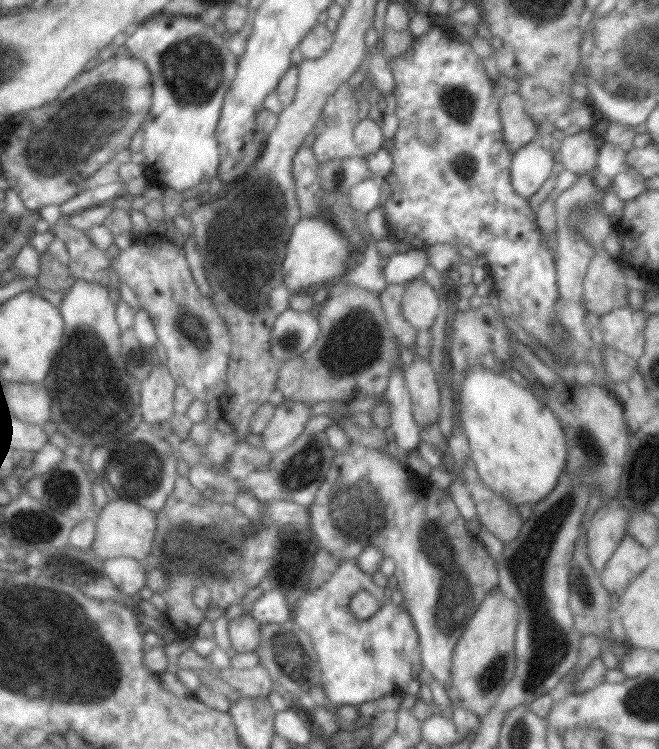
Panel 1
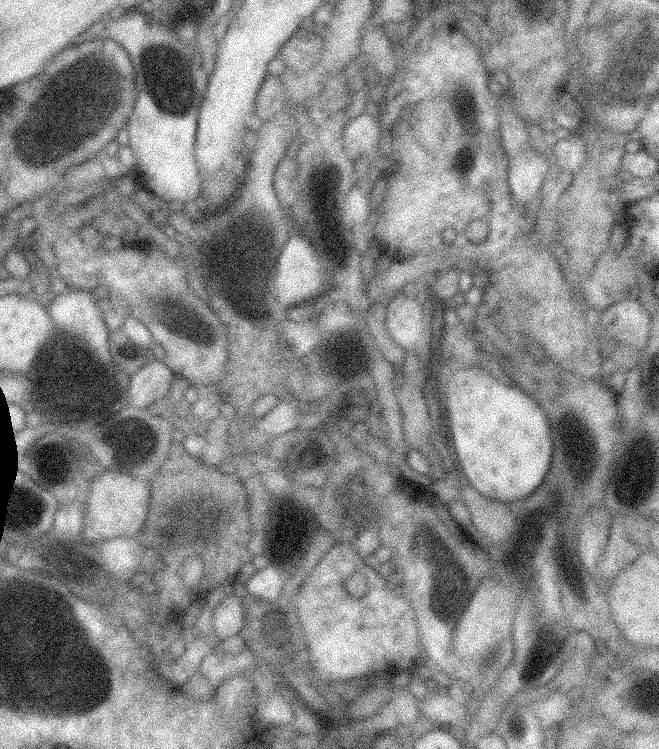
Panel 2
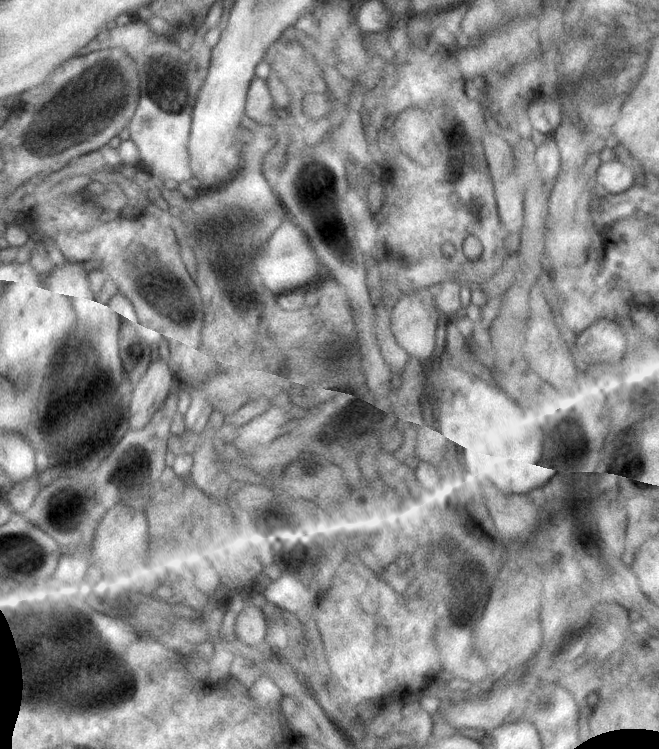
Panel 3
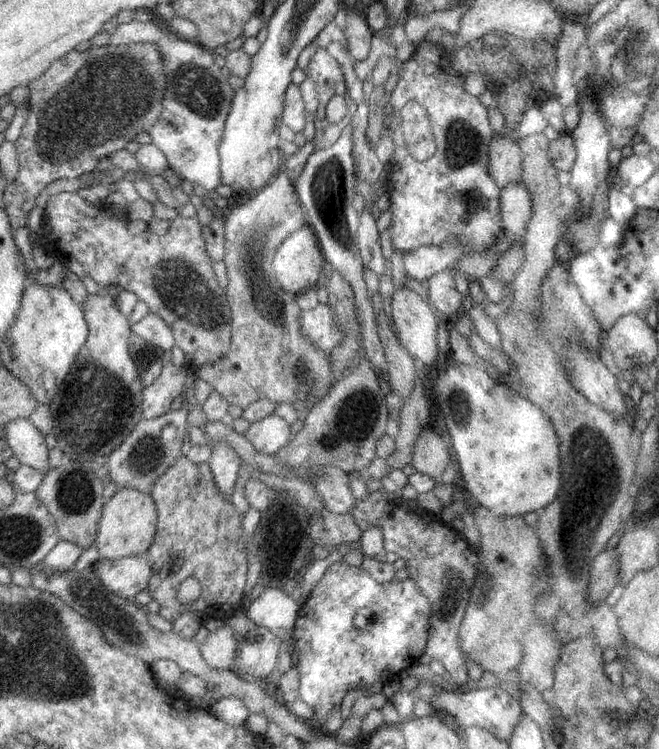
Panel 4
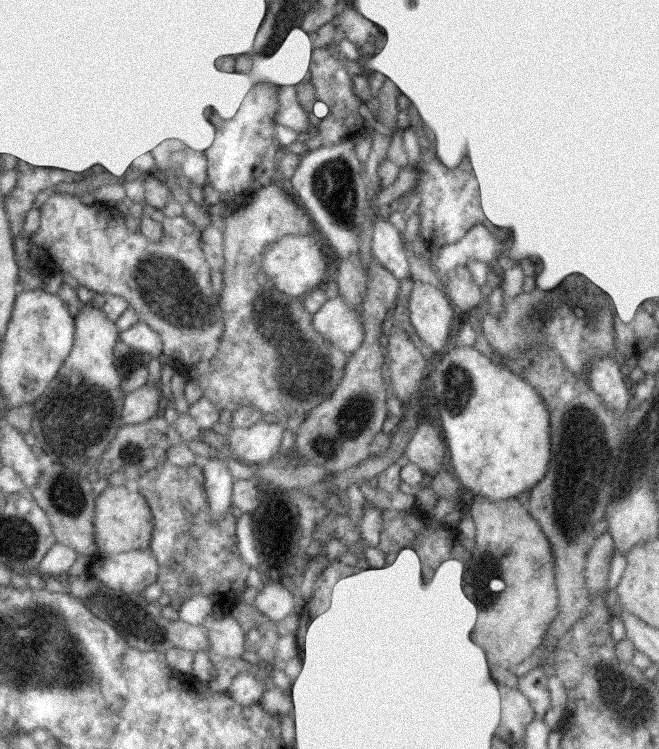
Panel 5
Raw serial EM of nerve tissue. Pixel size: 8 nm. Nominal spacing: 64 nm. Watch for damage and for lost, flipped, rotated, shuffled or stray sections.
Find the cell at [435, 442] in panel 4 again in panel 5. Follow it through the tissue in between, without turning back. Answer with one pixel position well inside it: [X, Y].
[426, 449]

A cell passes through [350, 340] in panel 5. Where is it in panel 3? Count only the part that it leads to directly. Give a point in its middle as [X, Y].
[291, 328]

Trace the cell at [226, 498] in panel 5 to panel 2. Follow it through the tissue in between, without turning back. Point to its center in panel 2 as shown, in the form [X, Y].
[216, 436]

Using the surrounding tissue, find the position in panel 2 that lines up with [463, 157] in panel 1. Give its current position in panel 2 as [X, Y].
[458, 154]

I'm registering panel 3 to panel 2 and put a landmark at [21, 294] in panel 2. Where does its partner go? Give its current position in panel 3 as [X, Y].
[16, 264]

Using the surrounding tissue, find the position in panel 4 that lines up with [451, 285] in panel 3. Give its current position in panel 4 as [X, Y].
[446, 278]

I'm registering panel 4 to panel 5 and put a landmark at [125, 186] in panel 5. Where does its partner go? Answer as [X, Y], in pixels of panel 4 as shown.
[131, 182]

